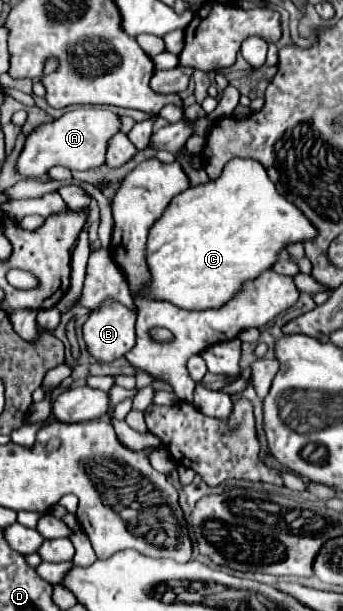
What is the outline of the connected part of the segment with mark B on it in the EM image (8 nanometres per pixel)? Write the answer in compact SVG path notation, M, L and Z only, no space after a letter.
M105 299L83 325L89 353L107 363L123 357L135 345L135 319L135 309L129 309L115 299Z

